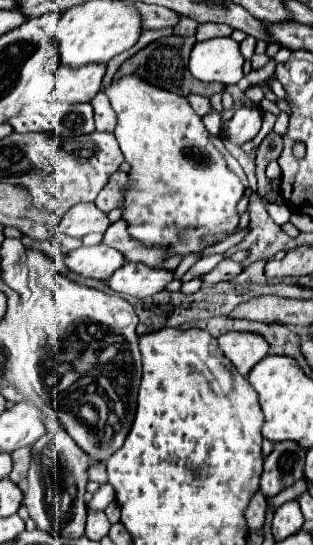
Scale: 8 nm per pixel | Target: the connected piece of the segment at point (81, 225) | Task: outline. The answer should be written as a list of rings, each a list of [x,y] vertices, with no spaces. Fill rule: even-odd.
[[[94,203],[74,205],[60,221],[60,231],[72,237],[84,237],[88,233],[102,233],[110,225],[106,213],[102,213]]]

